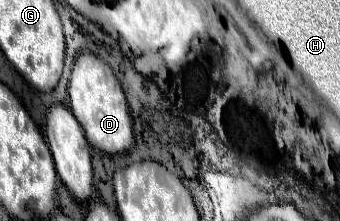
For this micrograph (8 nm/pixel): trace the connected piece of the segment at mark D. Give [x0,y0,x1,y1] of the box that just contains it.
[67,52,133,154]

